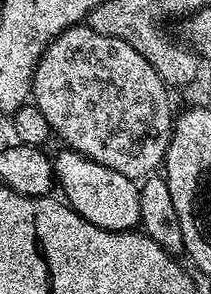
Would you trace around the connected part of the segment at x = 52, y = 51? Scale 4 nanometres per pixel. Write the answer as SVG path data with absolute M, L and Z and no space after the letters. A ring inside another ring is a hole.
M78 25L68 27L62 35L58 35L42 55L37 63L37 70L33 72L31 99L43 111L44 117L47 117L52 134L56 138L61 138L65 142L62 144L66 148L79 152L80 155L91 161L99 161L99 165L107 165L107 169L115 169L115 173L123 173L123 177L141 181L154 174L165 161L165 154L173 136L173 120L175 118L175 110L173 111L172 105L169 104L169 95L171 95L170 88L166 87L161 80L160 70L154 64L149 63L147 57L143 57L143 53L135 53L135 49L131 49L131 45L127 45L127 41L119 41L119 37L103 37L103 33L95 33L95 29L91 29L87 25Z

